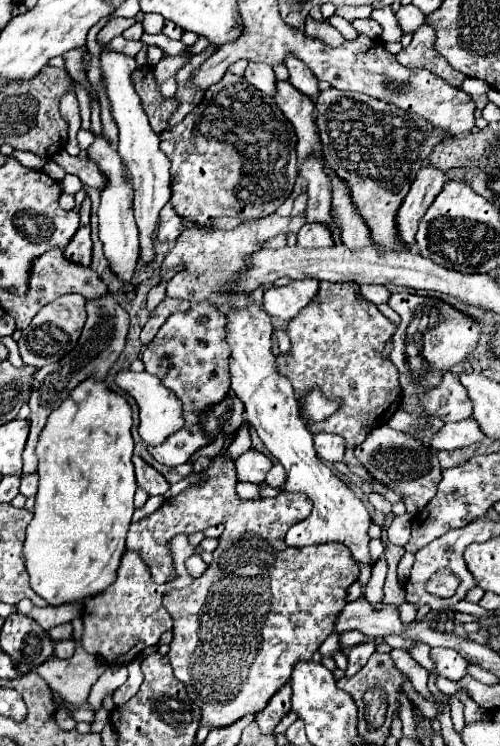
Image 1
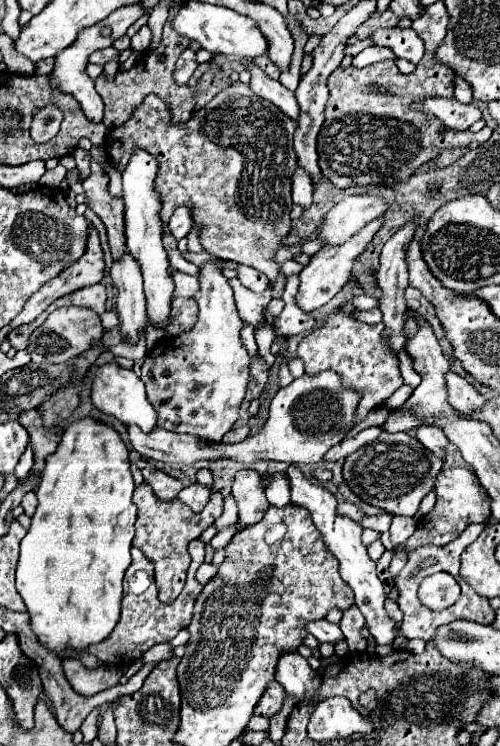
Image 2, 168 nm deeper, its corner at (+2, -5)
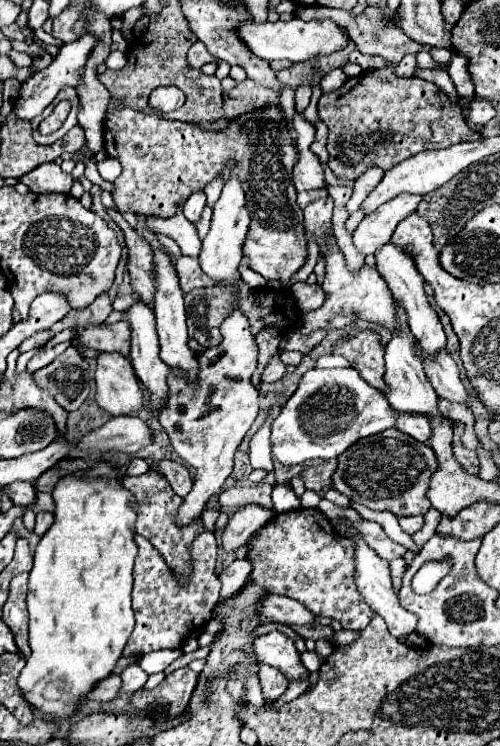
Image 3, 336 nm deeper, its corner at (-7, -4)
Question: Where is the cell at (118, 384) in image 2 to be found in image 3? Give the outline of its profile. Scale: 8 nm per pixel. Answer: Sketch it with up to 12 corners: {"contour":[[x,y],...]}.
{"contour":[[100,354],[96,404],[112,416],[144,406],[128,358]]}

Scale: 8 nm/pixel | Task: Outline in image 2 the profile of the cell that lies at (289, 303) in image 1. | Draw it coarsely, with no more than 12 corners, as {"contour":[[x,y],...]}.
{"contour":[[383,227],[323,247],[299,273],[297,305],[315,311],[347,283],[355,259]]}

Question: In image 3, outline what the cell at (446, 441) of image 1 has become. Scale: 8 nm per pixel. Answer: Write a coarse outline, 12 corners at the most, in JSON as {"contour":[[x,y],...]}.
{"contour":[[400,414],[398,430],[430,440],[430,422],[410,414]]}

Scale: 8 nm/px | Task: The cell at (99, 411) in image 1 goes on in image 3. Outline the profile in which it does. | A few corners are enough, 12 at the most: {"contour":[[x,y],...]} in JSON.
{"contour":[[60,478],[18,686],[66,718],[134,630],[138,502]]}

